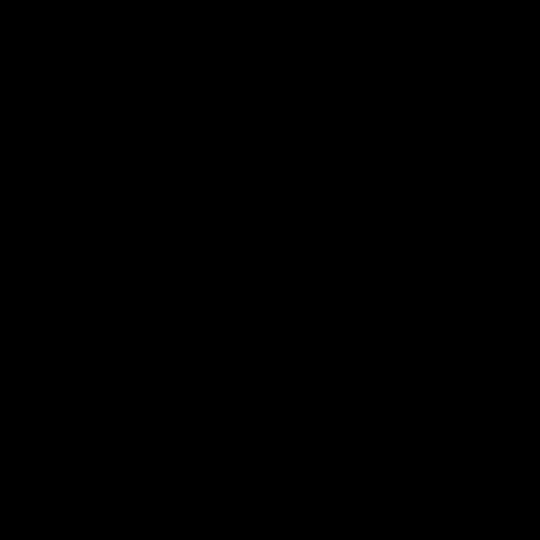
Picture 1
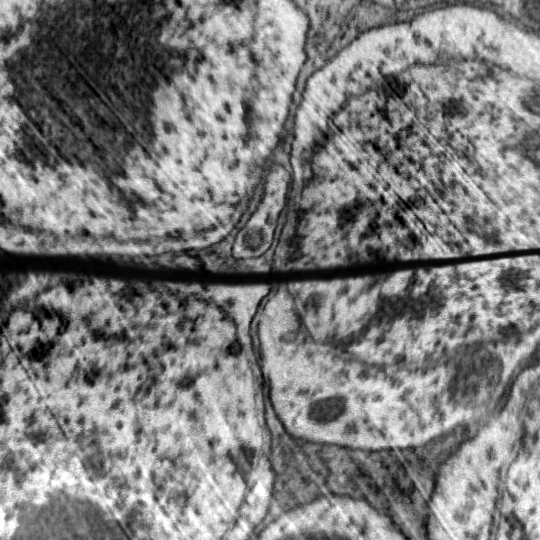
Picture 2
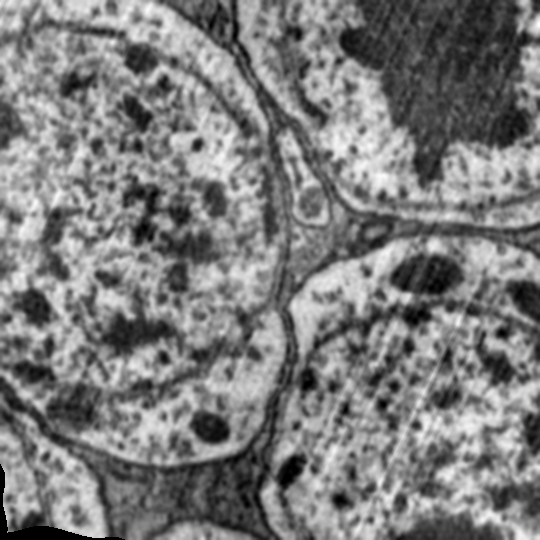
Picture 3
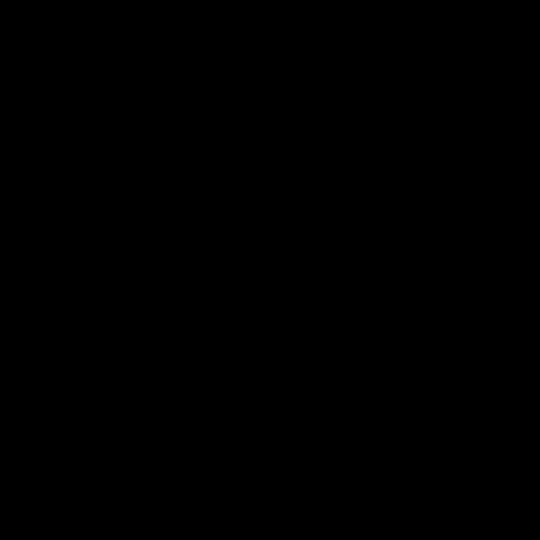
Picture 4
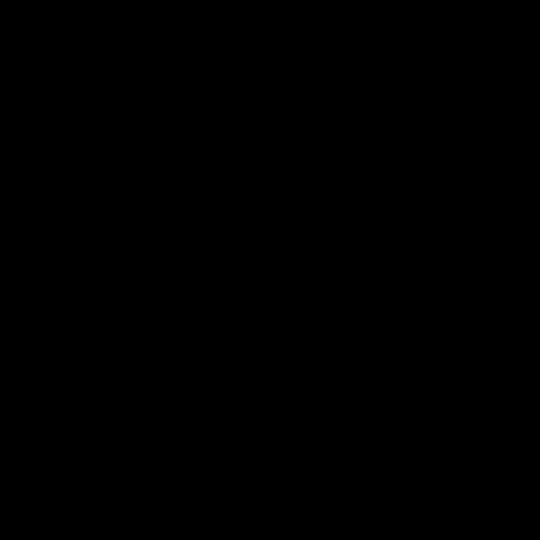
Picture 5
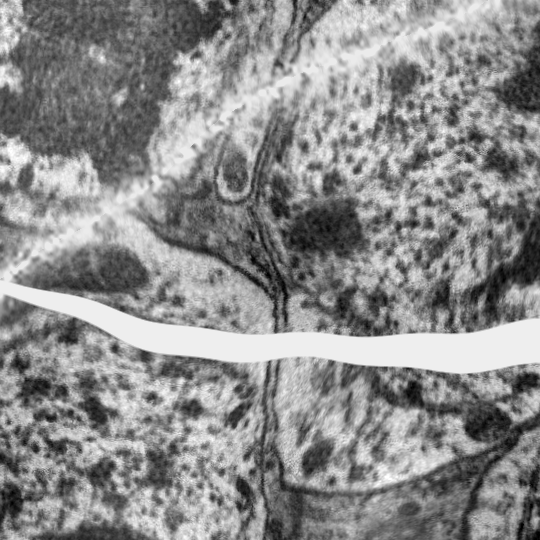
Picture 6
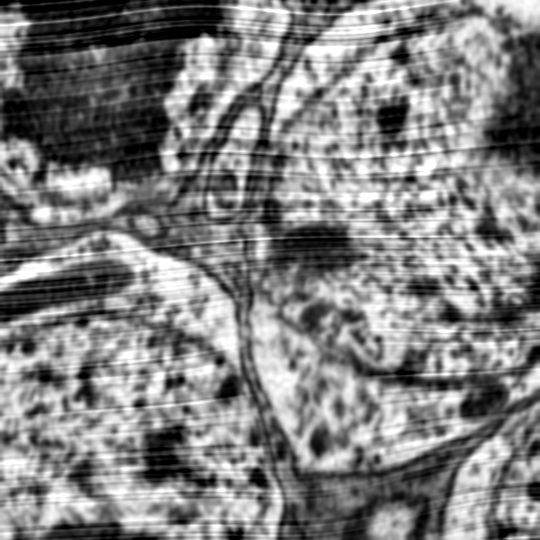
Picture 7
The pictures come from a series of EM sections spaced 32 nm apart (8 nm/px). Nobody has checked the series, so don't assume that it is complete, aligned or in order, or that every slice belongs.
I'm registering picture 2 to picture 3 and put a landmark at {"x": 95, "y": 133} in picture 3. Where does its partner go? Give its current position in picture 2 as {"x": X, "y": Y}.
{"x": 442, "y": 149}

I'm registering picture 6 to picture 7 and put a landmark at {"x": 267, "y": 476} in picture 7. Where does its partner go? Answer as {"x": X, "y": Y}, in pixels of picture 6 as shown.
{"x": 251, "y": 487}

